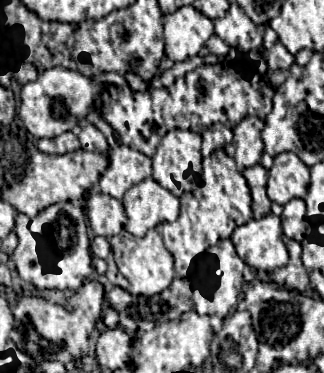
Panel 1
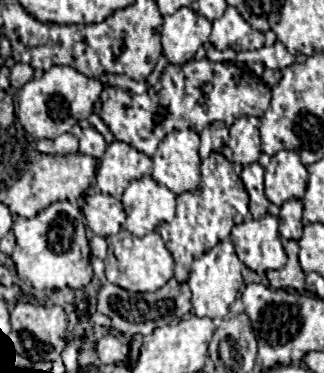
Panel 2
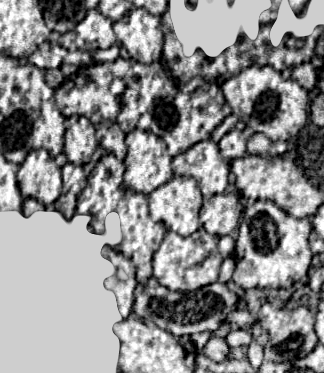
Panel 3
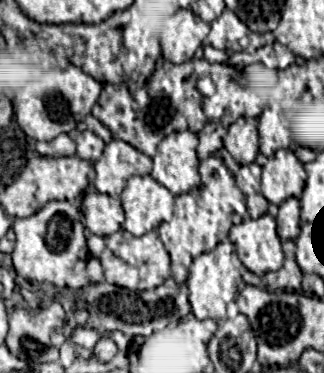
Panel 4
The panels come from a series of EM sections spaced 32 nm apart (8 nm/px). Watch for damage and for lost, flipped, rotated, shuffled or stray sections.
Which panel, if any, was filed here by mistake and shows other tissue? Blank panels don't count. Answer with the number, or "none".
none

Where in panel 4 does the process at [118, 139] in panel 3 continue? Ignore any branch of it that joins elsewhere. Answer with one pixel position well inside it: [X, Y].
[212, 138]

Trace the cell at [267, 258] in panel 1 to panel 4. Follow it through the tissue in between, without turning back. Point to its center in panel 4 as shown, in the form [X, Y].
[256, 241]

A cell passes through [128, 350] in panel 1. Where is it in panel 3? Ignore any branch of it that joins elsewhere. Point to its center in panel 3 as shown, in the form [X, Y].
[216, 349]

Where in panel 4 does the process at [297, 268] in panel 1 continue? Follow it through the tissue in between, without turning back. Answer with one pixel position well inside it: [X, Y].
[289, 278]

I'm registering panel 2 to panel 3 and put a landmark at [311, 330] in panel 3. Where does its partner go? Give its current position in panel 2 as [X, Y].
[12, 330]

